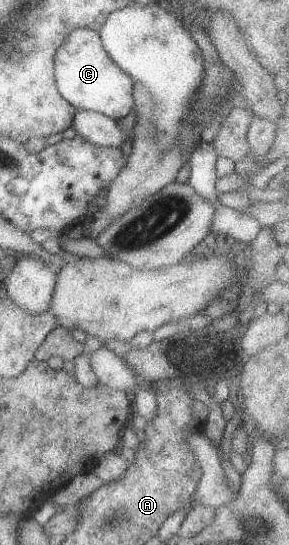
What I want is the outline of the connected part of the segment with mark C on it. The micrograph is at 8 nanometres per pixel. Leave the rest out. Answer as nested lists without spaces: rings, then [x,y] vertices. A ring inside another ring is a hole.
[[[77,28],[66,37],[56,51],[56,85],[58,92],[77,111],[91,110],[112,120],[128,116],[135,102],[132,96],[134,81],[116,66],[103,49],[99,33],[87,28]]]

